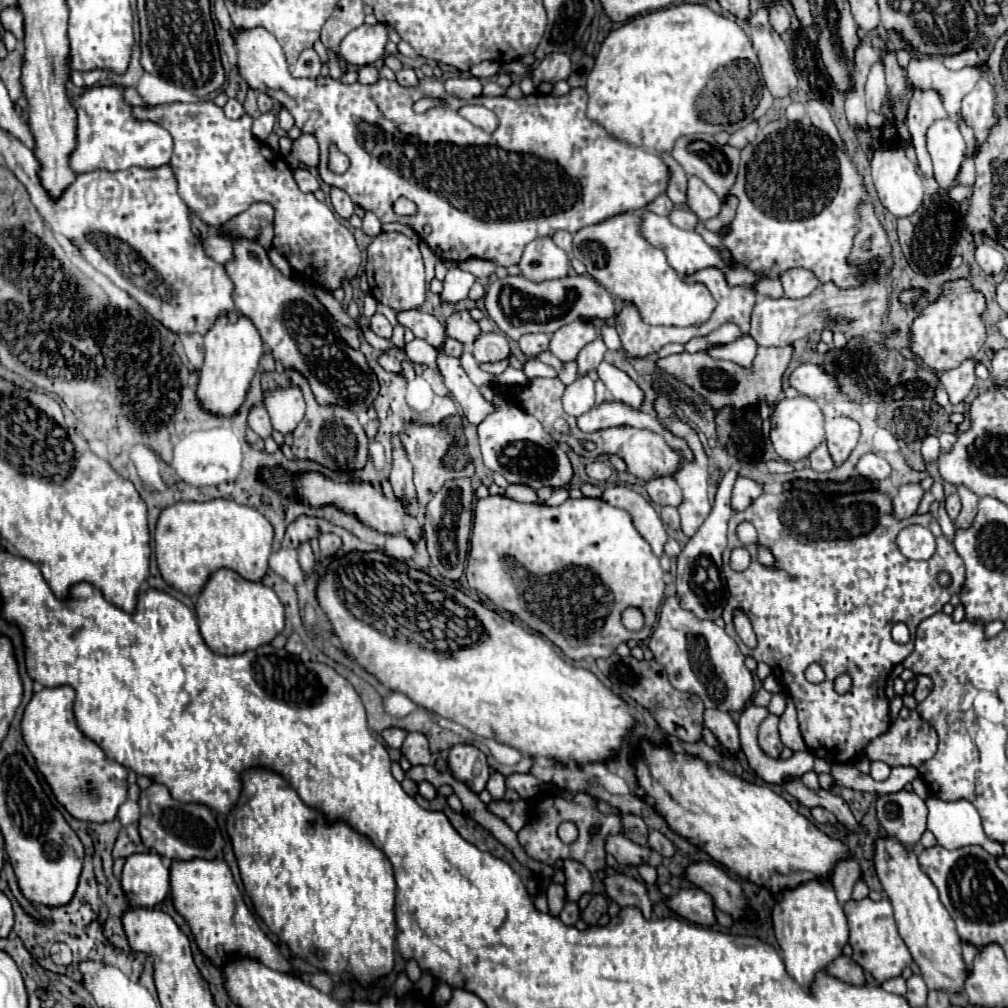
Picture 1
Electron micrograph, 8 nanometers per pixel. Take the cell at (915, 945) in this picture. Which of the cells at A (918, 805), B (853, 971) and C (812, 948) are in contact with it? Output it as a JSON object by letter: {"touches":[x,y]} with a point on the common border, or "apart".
{"A":{"touches":[900,842]},"B":"apart","C":"apart"}

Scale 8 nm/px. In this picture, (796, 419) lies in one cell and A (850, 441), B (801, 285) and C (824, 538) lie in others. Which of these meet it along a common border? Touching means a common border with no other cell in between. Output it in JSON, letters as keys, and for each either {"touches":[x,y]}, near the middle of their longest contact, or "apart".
{"A":{"touches":[824,430]},"B":"apart","C":"apart"}

